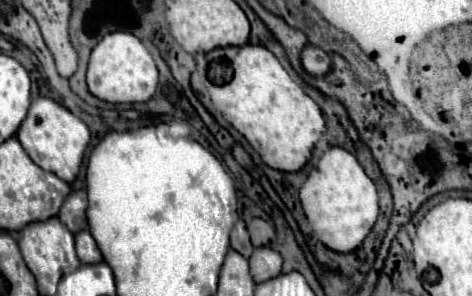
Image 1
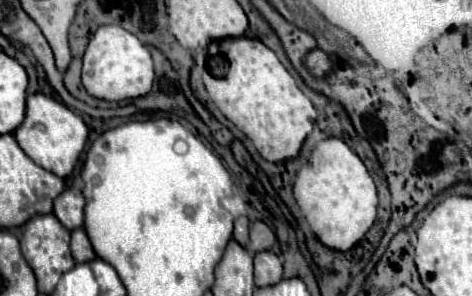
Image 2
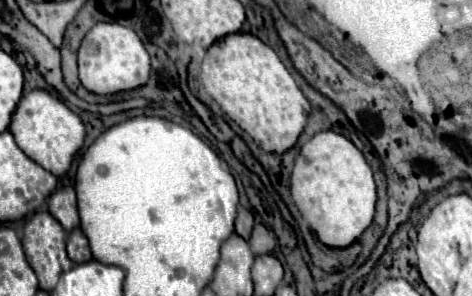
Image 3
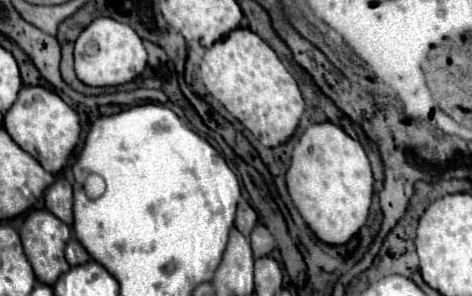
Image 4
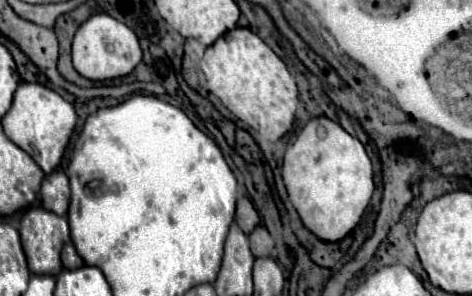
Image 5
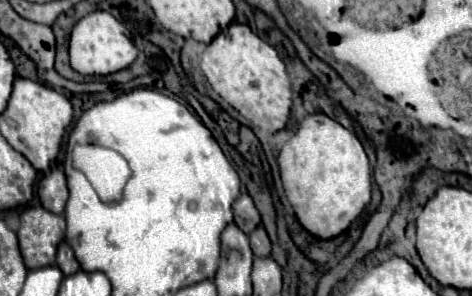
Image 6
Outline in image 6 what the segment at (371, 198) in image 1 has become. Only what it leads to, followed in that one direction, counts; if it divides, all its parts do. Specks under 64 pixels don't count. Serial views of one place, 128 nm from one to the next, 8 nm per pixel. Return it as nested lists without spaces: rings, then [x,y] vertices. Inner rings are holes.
[[[310,114],[278,154],[286,196],[300,224],[318,238],[334,238],[350,228],[371,200],[372,168],[356,138],[326,114]]]

